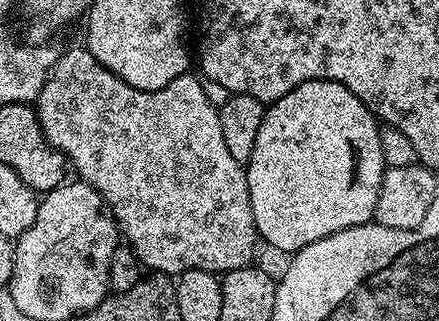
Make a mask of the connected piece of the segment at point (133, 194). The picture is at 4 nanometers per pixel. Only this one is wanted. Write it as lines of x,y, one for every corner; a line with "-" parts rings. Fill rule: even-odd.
86,46
71,47
66,52
60,54
55,67
48,75
45,85
41,89
38,99
33,106
35,114
39,117
39,128
43,130
43,136
48,143
64,156
68,164
75,166
75,171
80,180
88,183
98,193
102,202
109,208
122,238
126,240
132,251
139,256
140,264
144,268
155,273
162,273
168,277
177,277
188,269
201,269
202,271
214,271
216,273
226,273
233,269
252,266
255,255
255,243
257,244
257,232
253,221
253,209
249,201
249,189
247,188
247,173
244,164
239,163
229,153
229,148
225,145
225,137
221,133
221,123
217,108
205,97
205,89
202,82
188,73
177,77
165,89
156,91
142,91
125,81
121,81
109,69
105,69
93,57
91,51

